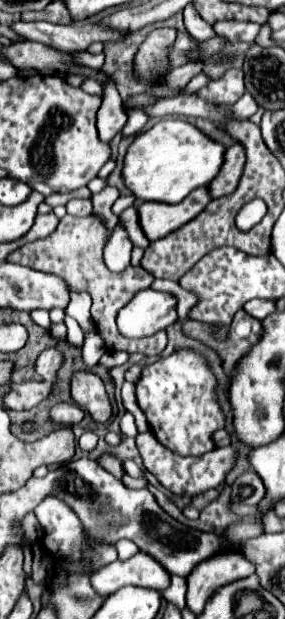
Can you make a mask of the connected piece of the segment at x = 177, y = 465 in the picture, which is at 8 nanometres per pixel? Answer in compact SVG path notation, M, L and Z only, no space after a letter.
M151 432L137 436L137 448L141 452L143 466L161 482L161 486L165 486L175 496L197 496L209 488L217 488L225 480L227 472L232 469L236 460L236 451L231 446L215 448L213 452L199 456L205 458L205 462L199 462L197 456L185 458L167 450Z

